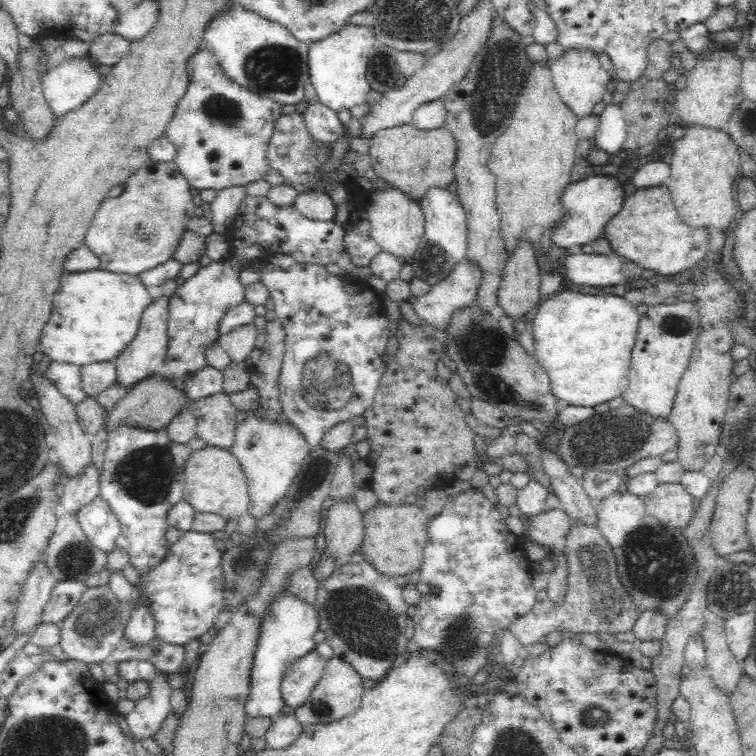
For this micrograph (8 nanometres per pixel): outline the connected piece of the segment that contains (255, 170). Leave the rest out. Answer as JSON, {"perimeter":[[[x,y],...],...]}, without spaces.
{"perimeter":[[[206,47],[200,48],[198,52],[195,52],[190,60],[187,62],[188,64],[188,82],[186,94],[182,98],[180,98],[180,102],[176,104],[176,110],[174,112],[174,116],[172,116],[172,121],[165,129],[165,137],[174,144],[176,147],[177,153],[173,158],[173,161],[176,163],[177,169],[180,171],[190,187],[199,190],[206,190],[210,188],[217,192],[218,190],[224,190],[224,188],[228,188],[228,186],[244,186],[248,185],[250,182],[254,182],[254,180],[260,180],[260,178],[265,178],[270,171],[270,161],[268,161],[268,144],[270,144],[270,138],[272,138],[272,132],[274,132],[274,127],[276,120],[283,116],[284,112],[288,109],[284,104],[280,102],[274,102],[269,98],[266,98],[260,93],[253,92],[248,88],[245,88],[243,85],[237,84],[233,82],[225,73],[224,70],[220,67],[220,61],[215,57],[212,52],[209,52]]]}

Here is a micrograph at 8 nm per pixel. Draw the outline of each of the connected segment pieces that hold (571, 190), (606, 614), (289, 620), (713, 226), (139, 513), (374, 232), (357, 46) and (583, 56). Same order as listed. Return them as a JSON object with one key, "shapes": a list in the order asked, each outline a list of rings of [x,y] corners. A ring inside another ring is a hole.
{"shapes":[[[[591,174],[582,180],[572,181],[562,198],[564,214],[550,232],[551,242],[562,248],[563,252],[568,252],[577,250],[578,246],[586,245],[587,242],[604,236],[605,226],[622,210],[624,200],[624,188],[620,180],[613,175]]],[[[576,519],[568,534],[559,544],[558,551],[566,557],[567,596],[564,603],[552,603],[541,594],[536,597],[535,606],[516,622],[512,622],[509,631],[524,646],[525,650],[536,642],[544,640],[546,633],[560,628],[564,631],[578,633],[587,632],[626,632],[635,624],[639,617],[639,608],[632,603],[630,595],[626,594],[616,571],[616,562],[612,548],[595,526],[589,526]]],[[[287,591],[281,592],[273,604],[265,611],[260,628],[260,638],[256,642],[249,695],[245,702],[245,712],[248,718],[275,718],[282,714],[285,706],[282,697],[281,680],[286,670],[314,650],[316,642],[312,639],[319,628],[319,617],[313,605],[308,605]]],[[[700,126],[685,128],[682,138],[673,139],[673,159],[669,163],[670,176],[666,186],[670,188],[676,212],[684,224],[724,233],[732,226],[732,220],[739,210],[732,194],[741,161],[737,148],[725,130]]],[[[118,426],[107,434],[104,468],[100,473],[99,495],[109,504],[121,525],[117,548],[129,553],[130,564],[140,574],[158,566],[168,554],[170,544],[166,541],[168,510],[183,500],[184,468],[193,450],[186,444],[172,441],[166,428],[152,430],[132,426]]],[[[395,187],[382,193],[370,193],[370,204],[366,210],[370,236],[381,246],[382,251],[405,260],[410,259],[418,250],[425,233],[425,216],[419,201]]],[[[350,22],[346,23],[342,29],[335,33],[329,34],[318,42],[309,45],[308,69],[310,82],[316,90],[318,102],[336,113],[342,110],[349,110],[353,106],[361,105],[366,102],[366,94],[371,90],[368,83],[366,72],[369,61],[369,52],[377,46],[375,34],[369,26],[355,25]]],[[[566,51],[560,59],[551,61],[550,69],[556,93],[578,119],[593,115],[595,106],[608,94],[609,73],[592,51]]]]}

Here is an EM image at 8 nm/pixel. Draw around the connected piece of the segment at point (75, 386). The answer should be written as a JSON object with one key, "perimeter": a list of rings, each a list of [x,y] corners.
{"perimeter":[[[51,361],[45,377],[73,404],[87,395],[81,381],[81,367],[75,364]]]}

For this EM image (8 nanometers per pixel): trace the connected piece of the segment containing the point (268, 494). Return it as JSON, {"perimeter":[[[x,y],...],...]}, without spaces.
{"perimeter":[[[247,416],[244,420],[235,422],[235,435],[230,451],[247,478],[250,495],[247,513],[250,516],[256,520],[262,519],[280,498],[284,498],[310,448],[296,427],[283,418],[269,422],[263,418]]]}

